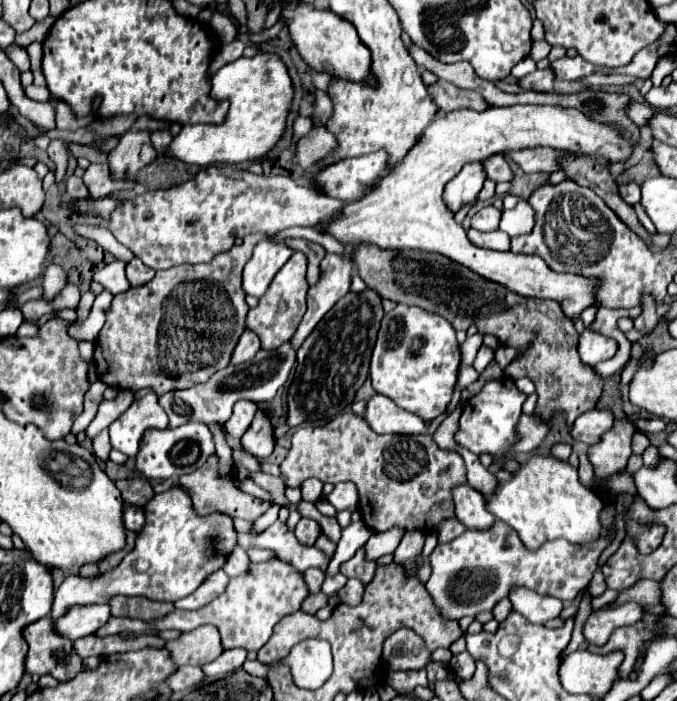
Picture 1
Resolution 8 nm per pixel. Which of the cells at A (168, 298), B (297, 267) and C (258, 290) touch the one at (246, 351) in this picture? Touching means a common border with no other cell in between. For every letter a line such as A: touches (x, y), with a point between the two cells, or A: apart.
A: touches (235, 345)
B: touches (257, 337)
C: apart

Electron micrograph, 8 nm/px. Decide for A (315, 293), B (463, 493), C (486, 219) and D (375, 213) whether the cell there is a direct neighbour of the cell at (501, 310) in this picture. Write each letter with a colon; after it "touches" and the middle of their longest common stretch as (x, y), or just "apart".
A: touches (351, 261)
B: apart
C: apart
D: touches (506, 287)

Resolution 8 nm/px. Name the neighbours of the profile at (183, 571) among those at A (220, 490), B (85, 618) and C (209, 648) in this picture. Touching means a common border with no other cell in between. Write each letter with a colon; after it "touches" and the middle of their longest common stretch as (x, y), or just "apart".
A: touches (194, 507)
B: touches (80, 606)
C: apart

